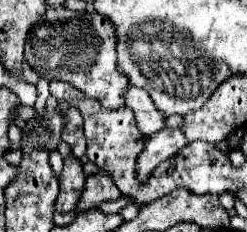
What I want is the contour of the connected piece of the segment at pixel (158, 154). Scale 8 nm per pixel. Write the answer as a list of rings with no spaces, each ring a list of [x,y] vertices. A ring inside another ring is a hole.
[[[163,130],[155,136],[147,138],[147,144],[143,152],[137,156],[137,172],[139,180],[147,180],[147,176],[157,168],[159,162],[169,160],[173,154],[177,154],[187,144],[181,130]]]

